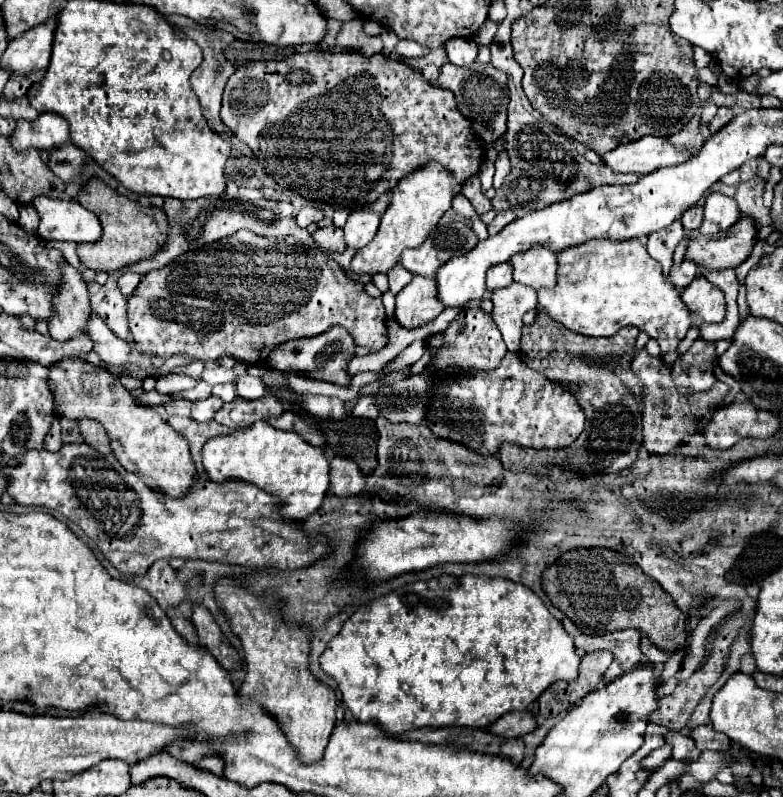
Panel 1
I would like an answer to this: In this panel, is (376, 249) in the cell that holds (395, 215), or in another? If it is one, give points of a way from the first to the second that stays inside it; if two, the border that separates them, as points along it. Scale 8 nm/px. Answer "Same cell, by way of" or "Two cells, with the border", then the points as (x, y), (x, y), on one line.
Same cell, by way of (388, 218)

